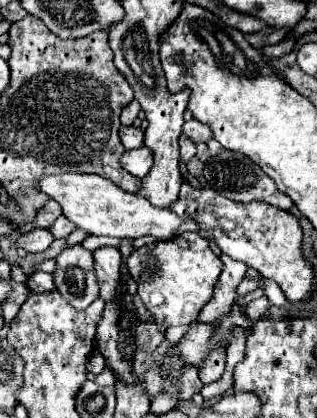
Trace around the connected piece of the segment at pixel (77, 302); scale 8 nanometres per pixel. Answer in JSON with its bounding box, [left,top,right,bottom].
[53,243,99,309]

